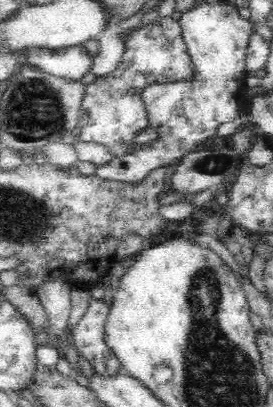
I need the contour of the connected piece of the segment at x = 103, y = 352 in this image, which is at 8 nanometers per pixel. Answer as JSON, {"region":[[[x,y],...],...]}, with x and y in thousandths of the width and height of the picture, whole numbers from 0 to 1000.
{"region":[[[326,732],[319,764],[256,823],[289,870],[326,887],[363,916],[414,919],[443,904],[443,892],[385,838],[381,801],[399,776],[403,752],[377,735]]]}

